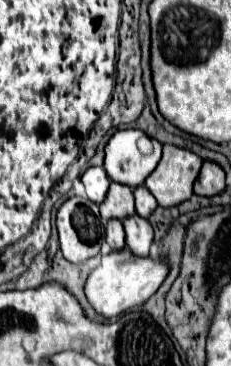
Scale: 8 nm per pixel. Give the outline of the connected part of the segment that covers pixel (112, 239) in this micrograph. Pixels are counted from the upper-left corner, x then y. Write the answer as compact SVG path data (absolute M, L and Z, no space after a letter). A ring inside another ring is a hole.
M109 220L105 240L111 246L111 250L123 250L125 248L125 230L123 230L123 224L119 220Z

